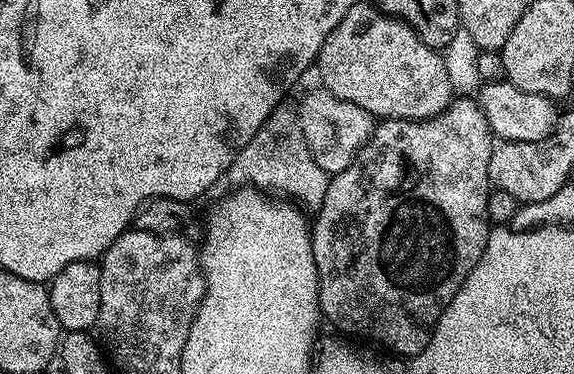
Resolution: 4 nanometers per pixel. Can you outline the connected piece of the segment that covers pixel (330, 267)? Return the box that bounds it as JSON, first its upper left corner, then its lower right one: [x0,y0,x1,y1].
[310,97,493,356]

